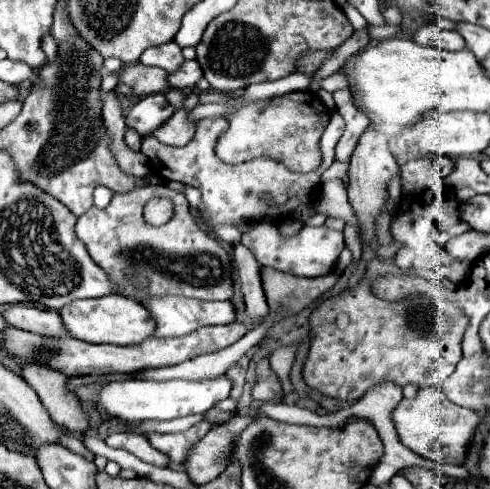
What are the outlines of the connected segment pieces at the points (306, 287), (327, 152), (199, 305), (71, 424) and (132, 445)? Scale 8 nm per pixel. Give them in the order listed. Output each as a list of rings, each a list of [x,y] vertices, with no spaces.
[[[263,268],[263,290],[269,308],[285,308],[285,316],[301,312],[313,304],[337,282],[337,274],[325,274],[319,278],[299,278],[273,268]]]
[[[333,114],[329,126],[323,132],[321,140],[321,152],[323,152],[323,164],[307,174],[295,174],[287,170],[283,164],[267,158],[255,158],[243,164],[225,164],[215,156],[215,142],[225,132],[227,120],[225,118],[201,118],[195,126],[193,140],[179,148],[179,146],[167,146],[161,144],[153,136],[143,138],[141,152],[149,158],[151,166],[165,178],[165,180],[177,180],[183,184],[191,184],[201,190],[201,206],[199,214],[213,222],[213,224],[233,224],[235,220],[247,220],[247,222],[273,222],[289,218],[293,210],[299,206],[311,206],[315,202],[315,194],[321,188],[321,174],[333,164],[335,160],[335,144],[343,134],[345,120],[341,120],[341,114]]]
[[[165,296],[151,298],[145,306],[157,322],[157,338],[185,336],[201,326],[231,324],[237,318],[235,306],[231,302],[201,302],[193,298]]]
[[[25,364],[23,374],[59,426],[69,432],[85,432],[89,428],[87,414],[81,410],[79,400],[65,388],[67,376],[63,372],[53,372],[53,368],[45,368],[45,364]]]
[[[123,432],[123,434],[111,434],[111,436],[107,436],[105,442],[109,446],[113,446],[113,448],[123,448],[123,450],[135,454],[139,460],[155,464],[159,468],[167,468],[169,462],[171,462],[163,452],[159,452],[157,448],[151,446],[151,442],[149,442],[147,436]]]

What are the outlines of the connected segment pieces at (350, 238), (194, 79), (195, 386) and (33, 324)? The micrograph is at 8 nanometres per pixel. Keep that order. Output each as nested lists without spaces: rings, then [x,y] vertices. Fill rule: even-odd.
[[[346,225],[343,230],[345,245],[352,252],[353,262],[358,262],[362,255],[362,246],[359,234],[354,226]]]
[[[185,60],[175,74],[169,74],[169,84],[171,88],[183,90],[183,88],[193,88],[201,78],[203,78],[203,70],[197,64],[197,60]]]
[[[227,376],[213,380],[169,380],[169,382],[145,382],[145,380],[123,380],[109,382],[97,394],[97,406],[103,408],[109,418],[117,418],[121,422],[143,422],[143,420],[173,420],[189,414],[203,414],[217,402],[229,398],[231,380]]]
[[[15,304],[7,312],[3,312],[3,318],[15,328],[37,332],[41,336],[69,336],[65,332],[65,324],[61,324],[61,316],[57,310],[51,312],[35,306]]]

